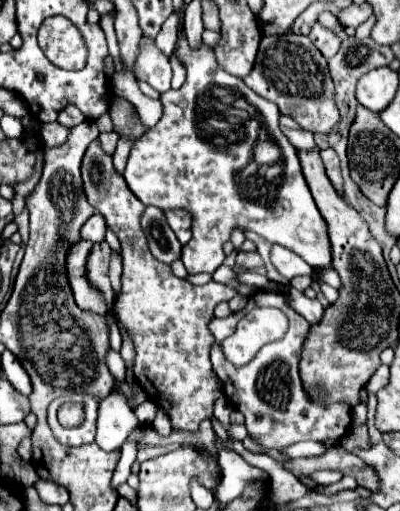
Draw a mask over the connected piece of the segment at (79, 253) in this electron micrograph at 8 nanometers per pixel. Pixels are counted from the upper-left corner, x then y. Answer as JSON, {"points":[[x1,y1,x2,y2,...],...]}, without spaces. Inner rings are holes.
{"points":[[81,239,79,243,73,245,73,251,69,251,69,283,73,287,75,301,83,311,105,315,107,303,103,299,103,293,97,287,93,287,87,279,85,265,87,265,91,247,93,247,93,243]]}

